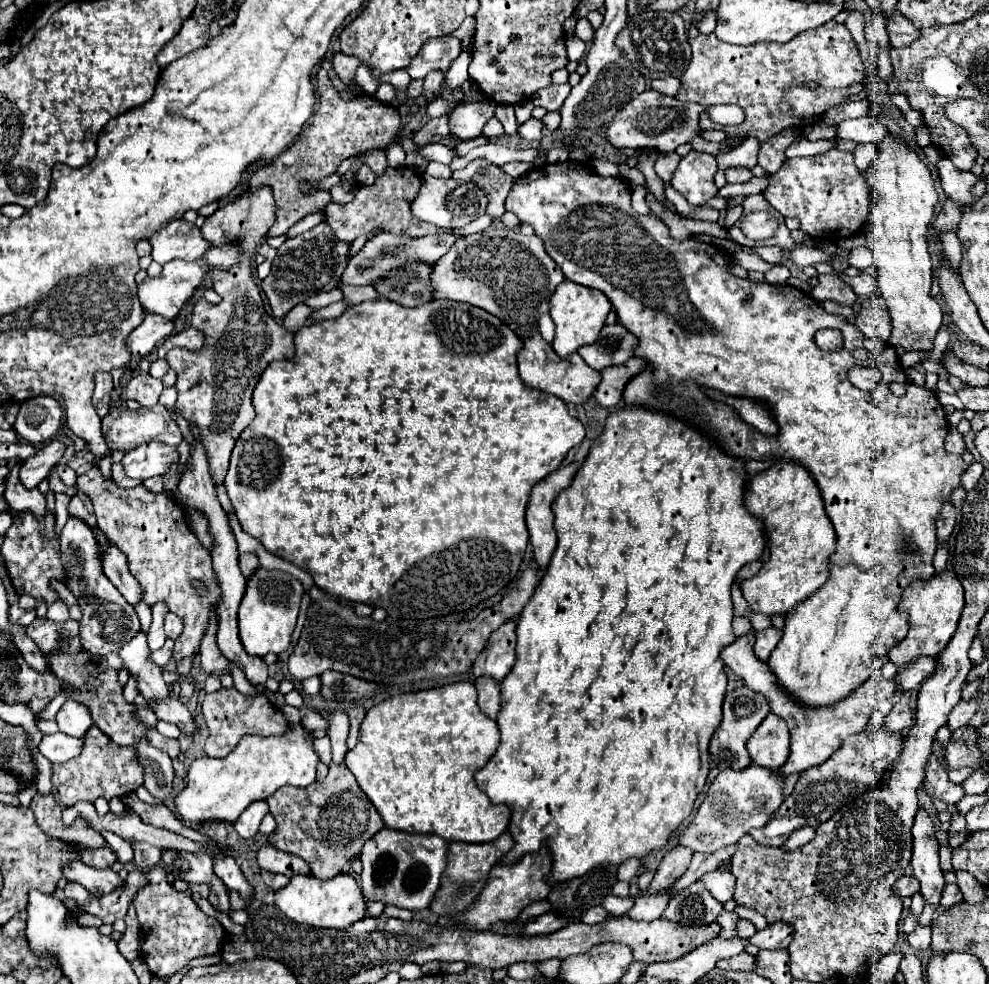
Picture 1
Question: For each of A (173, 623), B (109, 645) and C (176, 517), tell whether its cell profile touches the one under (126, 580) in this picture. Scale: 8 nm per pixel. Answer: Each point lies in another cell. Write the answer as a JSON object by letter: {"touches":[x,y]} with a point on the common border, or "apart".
{"A":"apart","B":{"touches":[104,572]},"C":{"touches":[125,558]}}

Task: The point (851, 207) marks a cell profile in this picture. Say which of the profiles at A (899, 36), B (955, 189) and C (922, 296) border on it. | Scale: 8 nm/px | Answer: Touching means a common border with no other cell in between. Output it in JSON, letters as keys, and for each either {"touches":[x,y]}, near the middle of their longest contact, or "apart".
{"A":"apart","B":"apart","C":{"touches":[868,195]}}

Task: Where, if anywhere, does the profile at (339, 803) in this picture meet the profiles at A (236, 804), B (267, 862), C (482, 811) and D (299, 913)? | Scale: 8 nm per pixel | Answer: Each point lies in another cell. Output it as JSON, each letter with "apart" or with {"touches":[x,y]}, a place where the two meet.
{"A":{"touches":[291,785]},"B":{"touches":[291,853]},"C":{"touches":[365,793]},"D":{"touches":[325,879]}}

